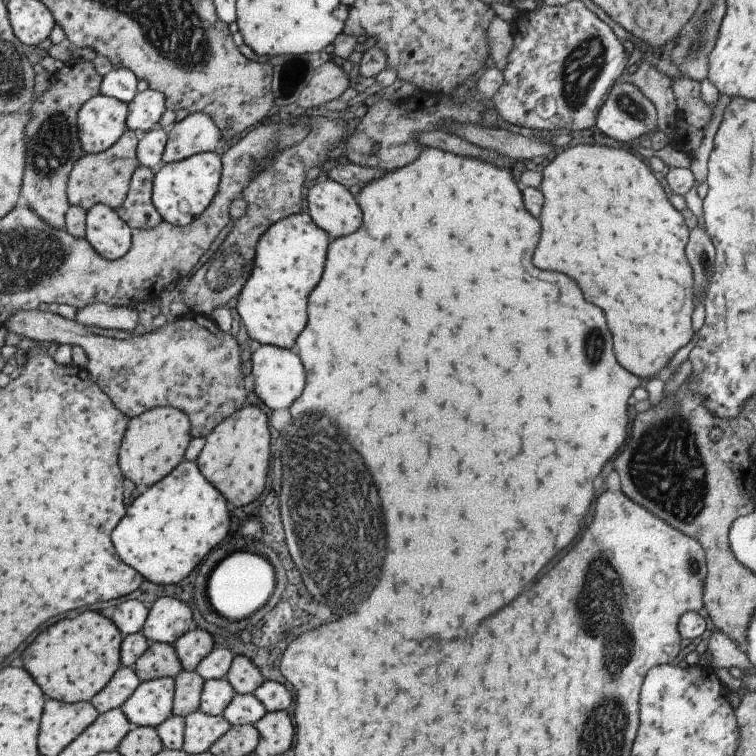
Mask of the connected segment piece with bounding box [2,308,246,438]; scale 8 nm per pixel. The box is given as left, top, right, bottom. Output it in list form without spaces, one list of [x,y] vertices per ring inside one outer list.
[[[37,308],[11,313],[2,328],[6,332],[24,336],[31,342],[40,340],[43,342],[50,341],[57,345],[79,345],[88,358],[88,363],[84,369],[117,410],[120,410],[130,419],[141,414],[144,410],[156,406],[172,406],[173,408],[179,406],[178,409],[189,416],[191,438],[206,437],[224,418],[241,408],[246,395],[244,384],[246,380],[241,378],[239,372],[239,345],[229,333],[219,330],[219,327],[209,316],[189,313],[181,318],[175,318],[169,324],[165,322],[161,331],[157,330],[143,336],[134,336],[129,340],[113,340],[87,334],[83,325]]]

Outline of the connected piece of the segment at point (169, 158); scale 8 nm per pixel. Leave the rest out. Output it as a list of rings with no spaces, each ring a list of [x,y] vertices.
[[[203,113],[188,114],[177,124],[171,124],[171,130],[166,134],[166,143],[161,155],[161,164],[177,162],[197,153],[215,150],[220,134],[212,120]]]

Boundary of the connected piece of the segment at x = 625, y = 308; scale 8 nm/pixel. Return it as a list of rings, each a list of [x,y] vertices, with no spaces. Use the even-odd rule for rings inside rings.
[[[576,140],[568,145],[568,148],[556,154],[541,171],[541,192],[543,192],[543,208],[539,214],[539,222],[541,222],[541,234],[539,234],[539,244],[533,252],[533,266],[541,268],[541,270],[555,270],[565,274],[567,278],[571,278],[583,298],[587,298],[587,302],[599,306],[605,314],[607,320],[607,328],[613,336],[613,354],[615,360],[631,374],[637,375],[644,382],[655,378],[655,375],[664,366],[667,366],[671,356],[689,342],[691,338],[691,312],[693,312],[693,302],[691,302],[691,268],[685,262],[683,256],[683,246],[687,242],[687,228],[683,224],[683,216],[669,204],[661,184],[657,182],[660,178],[652,172],[645,164],[627,150],[623,148],[613,148],[607,145],[597,144],[579,144]]]

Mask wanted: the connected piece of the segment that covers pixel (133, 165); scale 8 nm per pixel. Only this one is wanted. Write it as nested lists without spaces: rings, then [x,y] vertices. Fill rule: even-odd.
[[[127,128],[109,148],[98,153],[81,155],[71,167],[66,180],[66,197],[69,205],[80,206],[85,212],[94,204],[116,209],[122,204],[128,191],[132,172],[139,166],[136,159],[135,132]]]

